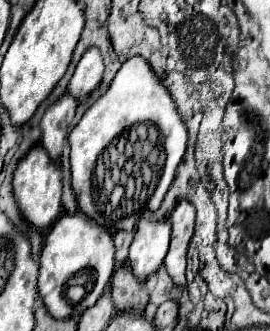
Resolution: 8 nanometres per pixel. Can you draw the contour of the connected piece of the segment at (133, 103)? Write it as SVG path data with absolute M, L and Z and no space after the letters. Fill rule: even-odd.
M130 57L116 73L108 91L84 113L80 123L68 135L72 189L76 193L78 209L86 217L98 219L98 211L102 211L102 207L98 207L92 199L92 173L96 167L96 159L102 155L102 151L112 141L116 141L116 151L130 151L130 157L142 153L142 147L138 143L142 143L148 137L148 127L154 127L154 131L158 131L158 135L162 135L162 151L166 151L166 167L162 167L162 179L158 179L158 187L154 187L154 195L150 195L150 211L156 211L162 205L162 199L164 199L170 183L174 181L176 167L184 157L188 133L186 133L186 127L176 111L176 105L174 105L168 89L158 81L152 67L142 57ZM130 123L136 123L136 125L142 123L142 127L134 127L134 131L126 131L126 129L130 129ZM124 131L126 131L126 135L122 135ZM120 135L122 135L122 139L116 139Z

